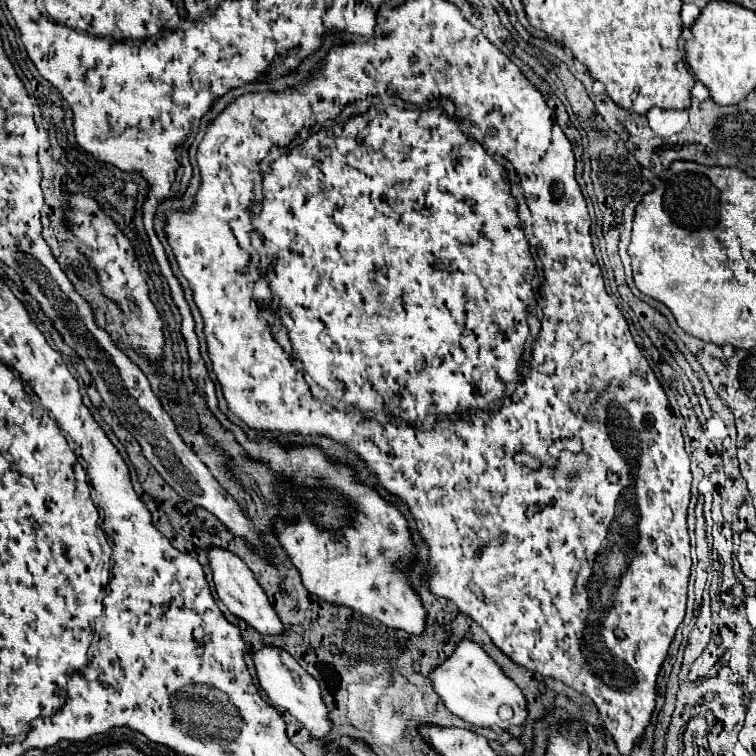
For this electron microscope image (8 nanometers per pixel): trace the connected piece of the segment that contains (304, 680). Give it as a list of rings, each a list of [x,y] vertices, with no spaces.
[[[262,645],[258,651],[254,651],[252,655],[254,665],[256,665],[256,673],[258,673],[258,681],[262,685],[262,689],[266,691],[266,695],[272,699],[274,705],[284,707],[292,717],[296,717],[310,735],[314,737],[324,737],[330,729],[330,721],[328,721],[328,709],[320,697],[320,689],[318,689],[318,681],[312,679],[312,675],[308,675],[298,661],[284,651],[282,647],[276,645]]]

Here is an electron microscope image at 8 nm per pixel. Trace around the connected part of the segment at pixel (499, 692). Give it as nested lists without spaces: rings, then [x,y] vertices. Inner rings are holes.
[[[466,639],[460,641],[454,653],[448,655],[436,669],[432,669],[430,681],[432,681],[432,687],[436,689],[436,695],[442,697],[446,709],[470,725],[510,729],[512,725],[520,727],[526,719],[524,693],[518,689],[518,685],[512,679],[508,679],[502,673],[502,669],[484,653],[484,649],[472,641],[466,641]],[[502,703],[510,705],[514,711],[510,721],[502,721],[498,717],[498,707]]]

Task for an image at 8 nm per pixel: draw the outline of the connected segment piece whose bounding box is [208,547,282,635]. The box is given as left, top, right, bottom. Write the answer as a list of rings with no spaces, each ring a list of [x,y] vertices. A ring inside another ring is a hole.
[[[210,547],[208,549],[208,561],[210,561],[212,575],[214,575],[216,593],[218,593],[220,601],[228,607],[230,613],[234,613],[236,617],[244,619],[248,625],[252,625],[262,635],[276,635],[276,633],[282,631],[282,623],[280,623],[274,607],[270,605],[264,589],[258,585],[258,581],[254,579],[252,571],[248,569],[248,565],[240,557],[236,557],[234,553],[230,553],[226,549]]]

